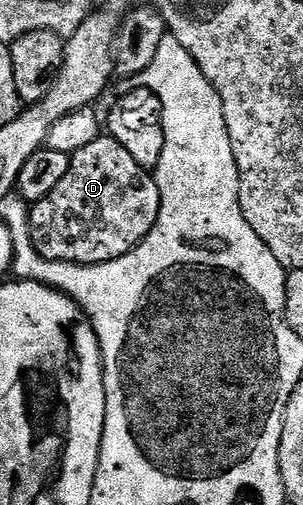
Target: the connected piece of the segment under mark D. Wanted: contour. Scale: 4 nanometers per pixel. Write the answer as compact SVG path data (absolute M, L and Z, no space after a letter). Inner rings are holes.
M103 134L91 146L74 152L69 158L69 169L63 174L59 186L47 194L29 210L29 234L31 242L44 260L68 264L106 264L112 260L128 257L145 235L153 229L159 218L159 186L156 179L119 146L112 136Z

